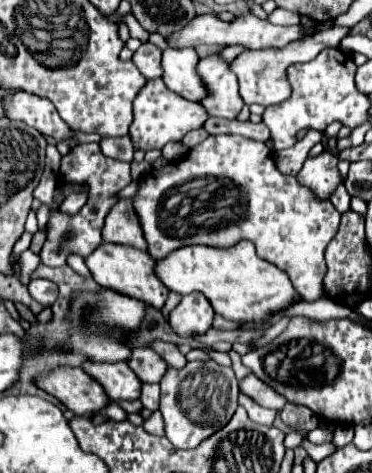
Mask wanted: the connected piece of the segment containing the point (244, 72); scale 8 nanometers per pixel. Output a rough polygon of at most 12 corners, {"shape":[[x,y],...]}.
{"shape":[[331,27],[283,49],[243,51],[229,63],[247,105],[285,101],[285,69],[339,47]]}

